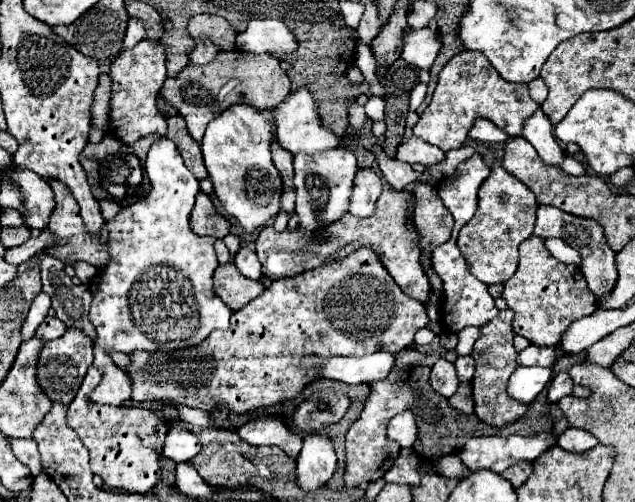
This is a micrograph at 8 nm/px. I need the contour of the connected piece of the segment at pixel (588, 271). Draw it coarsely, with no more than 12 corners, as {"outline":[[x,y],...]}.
{"outline":[[540,206],[534,234],[580,252],[598,308],[618,280],[602,226]]}

